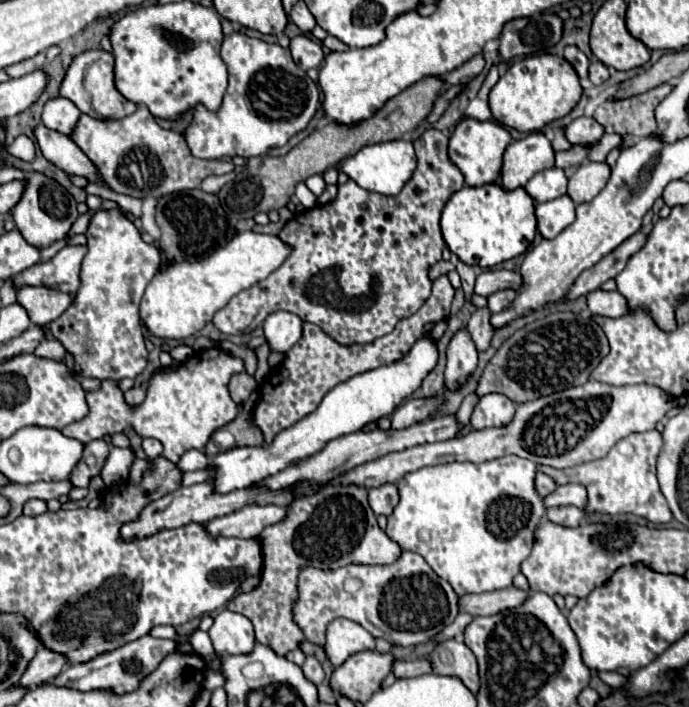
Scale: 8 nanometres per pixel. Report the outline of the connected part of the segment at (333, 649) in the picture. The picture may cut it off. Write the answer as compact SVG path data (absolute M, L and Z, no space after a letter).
M334 619L328 625L324 651L334 667L342 665L350 655L366 649L374 649L374 637L362 625L350 619Z

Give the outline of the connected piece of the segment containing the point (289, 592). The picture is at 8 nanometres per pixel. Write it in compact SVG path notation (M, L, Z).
M356 485L326 487L312 497L296 499L288 507L284 521L270 525L260 535L262 539L262 575L256 589L236 595L228 607L246 615L254 629L256 639L268 645L276 655L284 657L288 651L298 649L304 641L302 631L292 619L292 603L296 599L296 581L302 567L338 569L344 565L386 565L400 557L402 549L378 527L376 515L368 505L368 491Z

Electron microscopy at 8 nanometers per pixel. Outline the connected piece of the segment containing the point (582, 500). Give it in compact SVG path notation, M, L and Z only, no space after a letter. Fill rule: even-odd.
M562 485L556 487L548 497L544 497L544 507L564 507L574 505L578 509L586 507L586 489L582 485Z

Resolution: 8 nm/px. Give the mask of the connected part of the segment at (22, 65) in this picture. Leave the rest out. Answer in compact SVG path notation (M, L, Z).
M38 53L36 57L30 57L30 59L24 59L24 61L16 63L16 65L10 65L6 69L6 73L10 77L22 77L22 75L28 75L28 73L32 73L36 69L42 69L44 67L44 61L46 61L46 55L44 53Z

